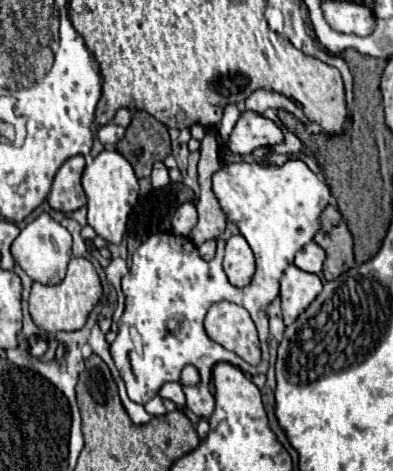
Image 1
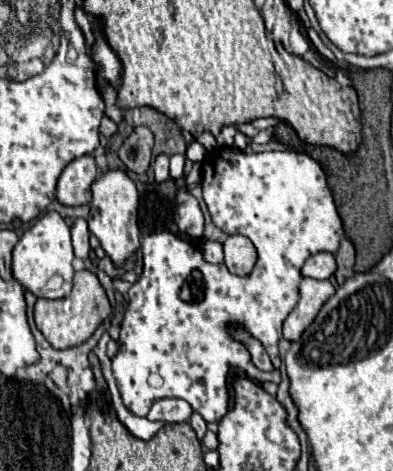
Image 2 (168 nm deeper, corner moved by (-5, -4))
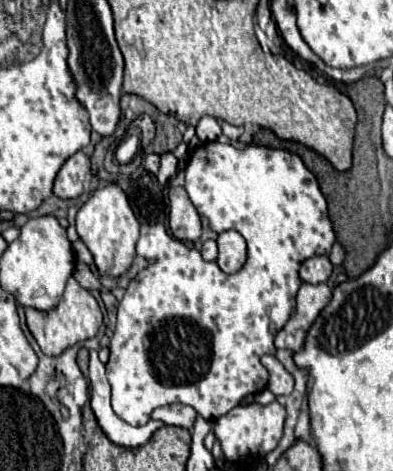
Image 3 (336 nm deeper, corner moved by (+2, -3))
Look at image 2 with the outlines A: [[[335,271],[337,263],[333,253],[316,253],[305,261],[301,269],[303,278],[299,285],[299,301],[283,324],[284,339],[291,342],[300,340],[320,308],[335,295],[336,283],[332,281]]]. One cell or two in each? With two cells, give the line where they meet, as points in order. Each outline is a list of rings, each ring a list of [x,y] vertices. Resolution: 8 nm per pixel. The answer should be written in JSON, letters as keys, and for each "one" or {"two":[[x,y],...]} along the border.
{"A":{"two":[[303,277],[309,276],[317,279],[331,280]]}}

